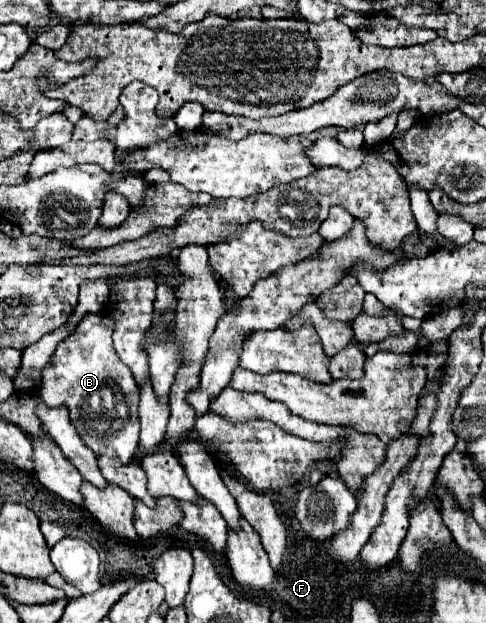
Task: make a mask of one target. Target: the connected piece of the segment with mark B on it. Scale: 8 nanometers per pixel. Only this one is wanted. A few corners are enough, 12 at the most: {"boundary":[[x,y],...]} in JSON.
{"boundary":[[86,315],[58,343],[40,397],[68,407],[96,455],[134,461],[140,389]]}

